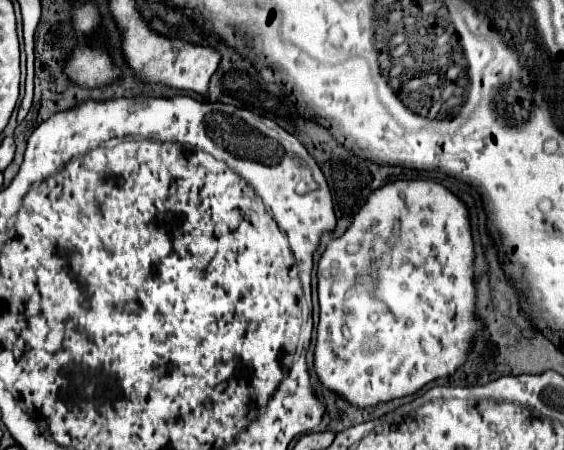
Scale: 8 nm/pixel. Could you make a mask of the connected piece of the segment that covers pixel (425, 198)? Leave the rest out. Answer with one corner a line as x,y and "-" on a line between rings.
413,179
388,183
374,191
366,207
354,217
350,229
328,245
318,265
320,323
314,367
322,385
356,407
374,407
382,401
412,395
426,383
448,377
464,365
466,353
472,347
470,341
481,327
475,315
472,259
474,245
468,209
446,187
430,180

